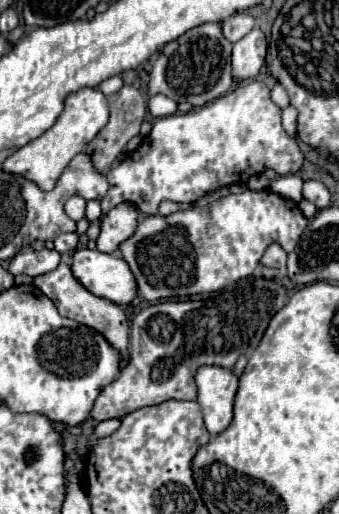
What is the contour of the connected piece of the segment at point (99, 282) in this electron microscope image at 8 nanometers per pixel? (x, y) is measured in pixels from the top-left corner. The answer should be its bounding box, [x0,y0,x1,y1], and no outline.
[71,248,135,304]

